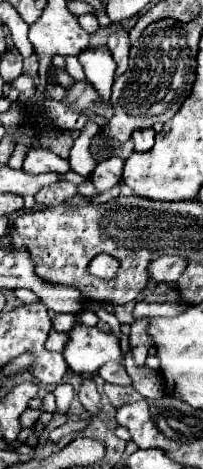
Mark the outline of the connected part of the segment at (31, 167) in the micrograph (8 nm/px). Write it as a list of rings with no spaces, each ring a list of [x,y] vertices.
[[[31,149],[25,157],[23,163],[23,171],[25,173],[33,173],[33,175],[41,175],[41,173],[67,173],[69,171],[69,163],[65,159],[61,159],[59,155],[55,155],[49,149]]]

